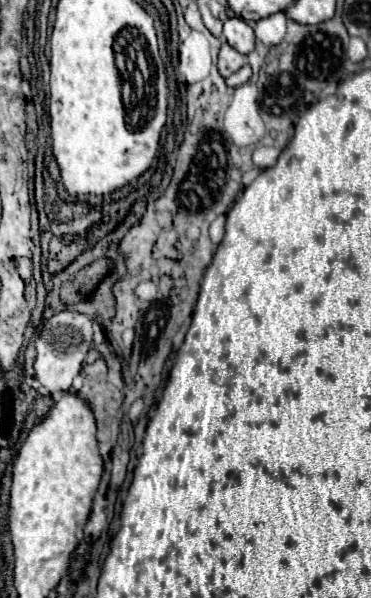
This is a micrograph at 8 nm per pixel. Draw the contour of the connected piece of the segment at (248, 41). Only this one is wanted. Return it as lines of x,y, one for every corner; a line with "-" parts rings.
238,17
228,19
224,23
222,35
224,35
226,43
230,47
234,47
242,55
246,55
246,53
250,53
254,49
254,31
244,19
238,19

